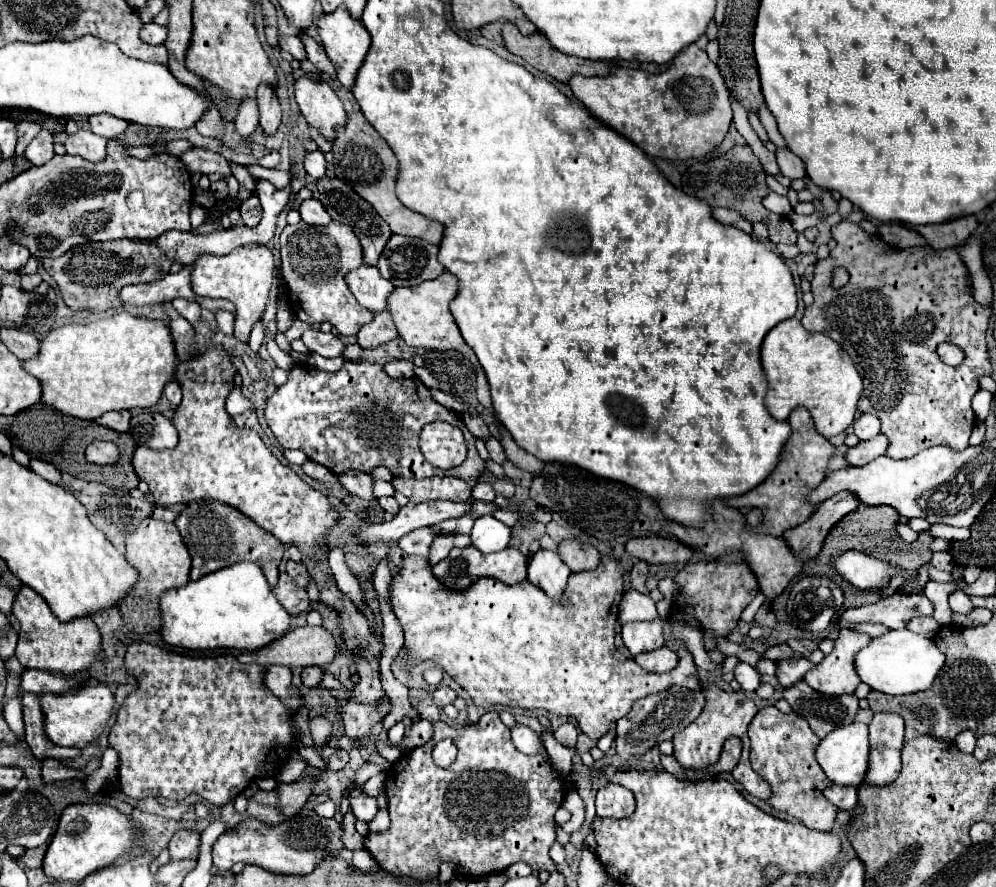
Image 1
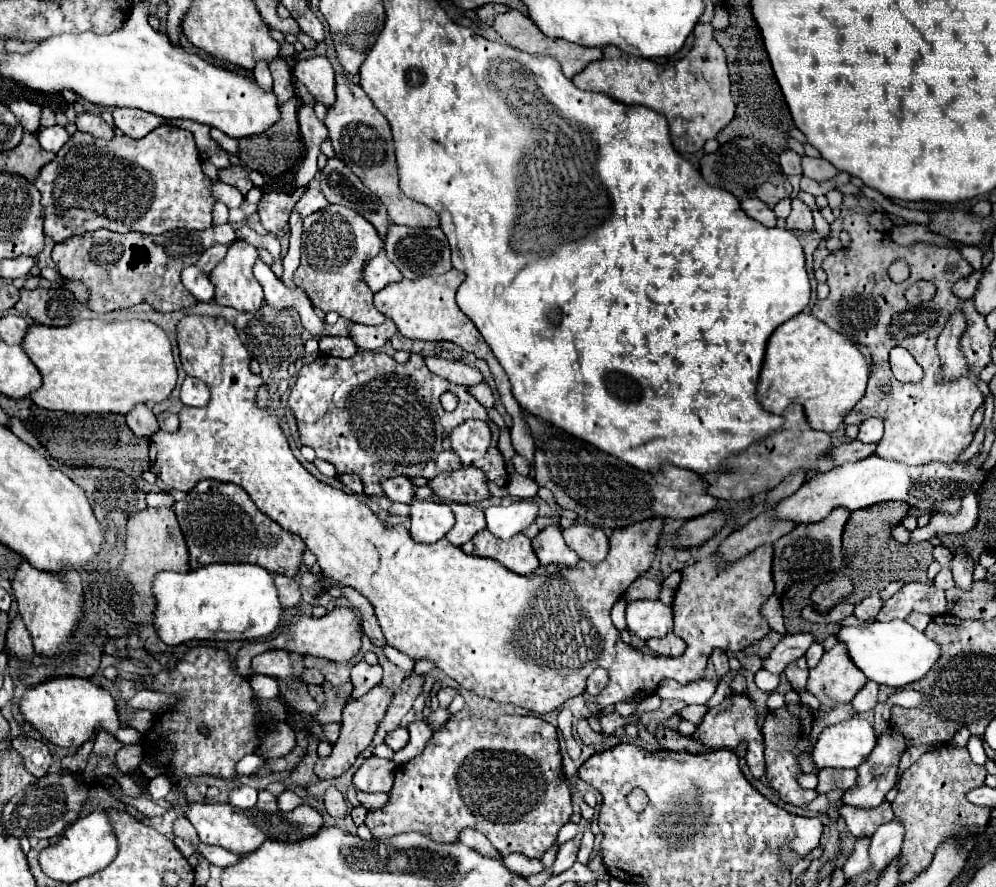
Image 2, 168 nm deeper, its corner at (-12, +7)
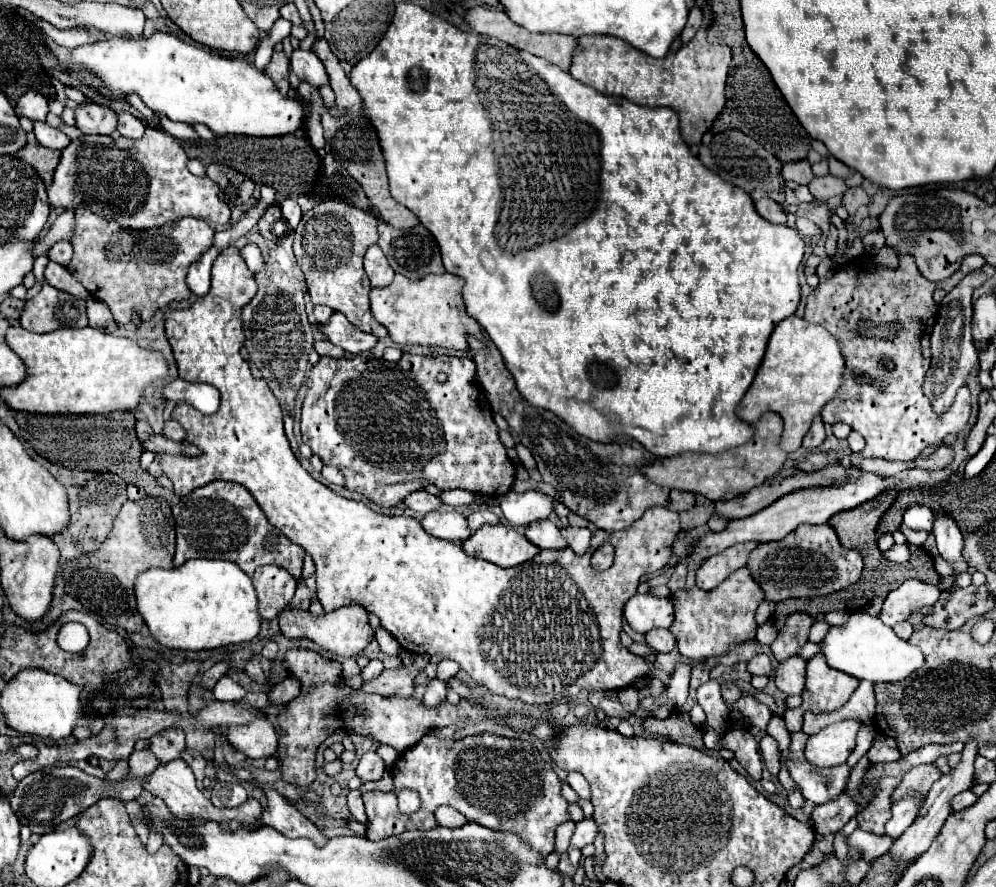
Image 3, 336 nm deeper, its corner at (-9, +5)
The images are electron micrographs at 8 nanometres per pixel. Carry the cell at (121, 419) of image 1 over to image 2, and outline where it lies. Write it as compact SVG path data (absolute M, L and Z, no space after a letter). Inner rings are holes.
M138 404L130 414L126 414L126 422L130 426L130 430L136 436L154 436L160 428L158 428L158 420L152 414L152 410L148 410L144 404Z

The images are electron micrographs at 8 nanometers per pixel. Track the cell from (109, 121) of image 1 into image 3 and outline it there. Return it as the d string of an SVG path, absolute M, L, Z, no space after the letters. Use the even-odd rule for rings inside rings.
M119 112L117 114L117 130L121 132L121 136L125 138L141 138L145 132L145 122L141 122L137 116L133 116L131 112Z

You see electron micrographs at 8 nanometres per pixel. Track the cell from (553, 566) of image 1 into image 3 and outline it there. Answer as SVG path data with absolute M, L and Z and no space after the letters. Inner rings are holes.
M549 520L533 522L527 528L525 536L539 550L563 550L563 548L567 548L567 540L561 536L561 530L553 522L549 522Z

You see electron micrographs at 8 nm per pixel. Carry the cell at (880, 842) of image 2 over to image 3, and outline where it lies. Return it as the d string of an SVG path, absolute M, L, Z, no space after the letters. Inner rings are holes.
M913 794L913 798L903 798L901 802L895 802L891 812L891 820L885 824L885 836L889 836L891 840L897 840L917 818L917 810L919 810L919 796Z

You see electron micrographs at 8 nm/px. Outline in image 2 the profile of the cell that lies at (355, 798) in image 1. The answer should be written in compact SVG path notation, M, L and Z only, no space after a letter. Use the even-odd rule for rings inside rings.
M370 756L354 774L354 786L364 792L388 792L394 782L394 768L392 760L382 760Z

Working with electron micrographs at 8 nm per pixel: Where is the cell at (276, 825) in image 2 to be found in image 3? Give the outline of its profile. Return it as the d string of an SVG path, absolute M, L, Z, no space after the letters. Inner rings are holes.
M177 758L177 760L171 760L167 764L161 764L147 780L145 780L145 790L151 792L153 796L159 796L167 808L173 812L175 818L181 818L181 820L193 820L193 818L199 818L203 822L219 822L219 820L237 820L241 826L253 826L257 822L257 818L263 814L263 808L259 804L259 800L251 798L249 802L245 802L245 806L239 806L239 808L217 808L211 804L209 798L203 796L201 790L197 790L195 786L195 776L191 772L191 768L185 764L185 760Z

